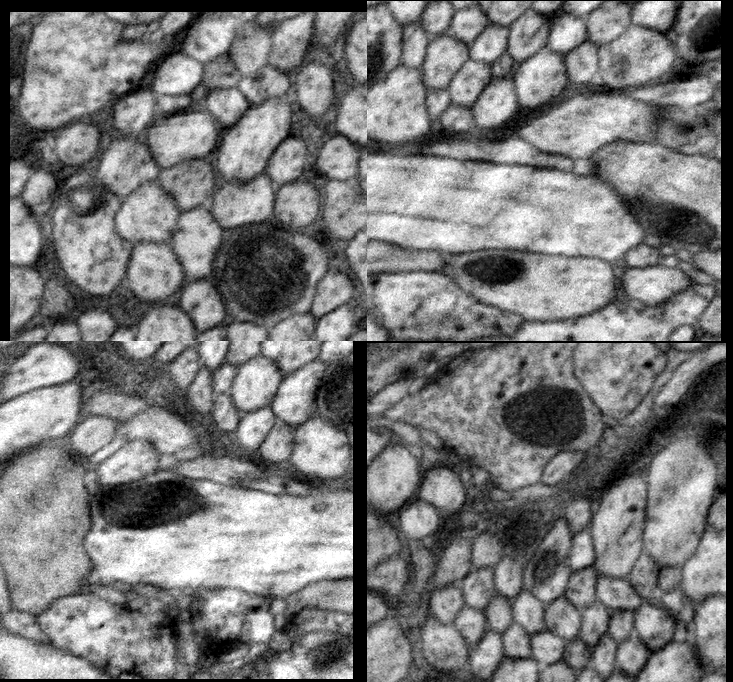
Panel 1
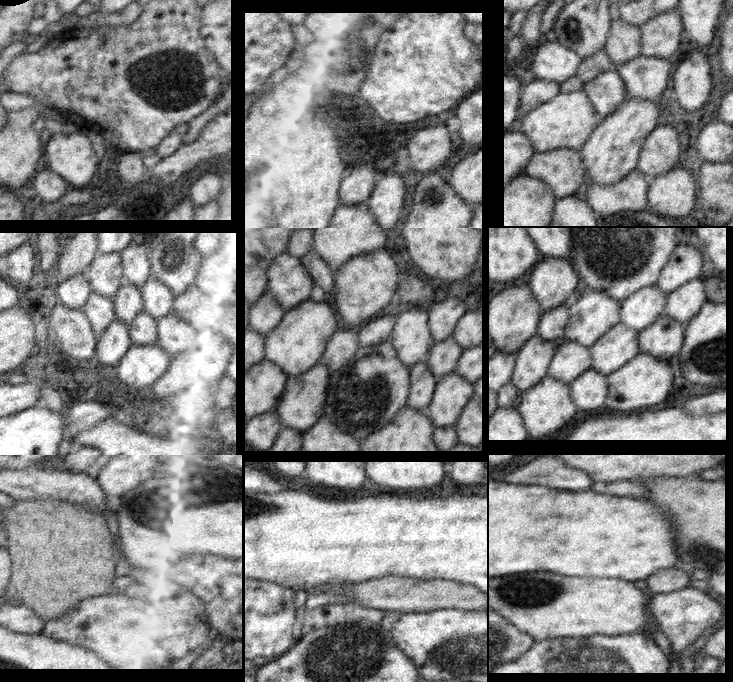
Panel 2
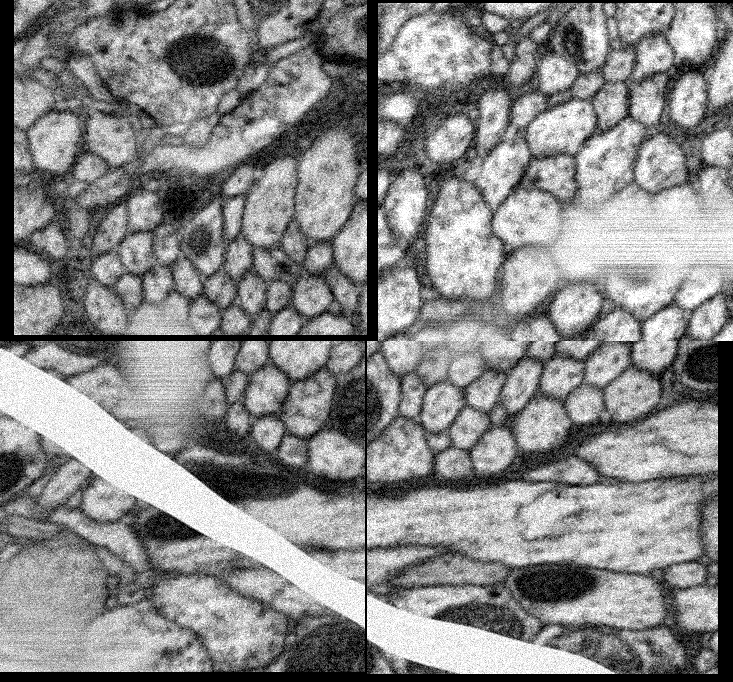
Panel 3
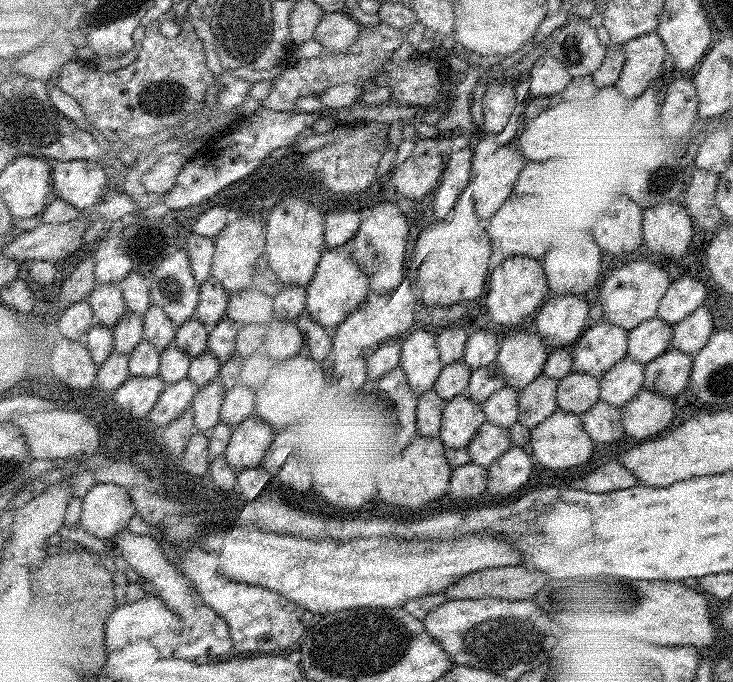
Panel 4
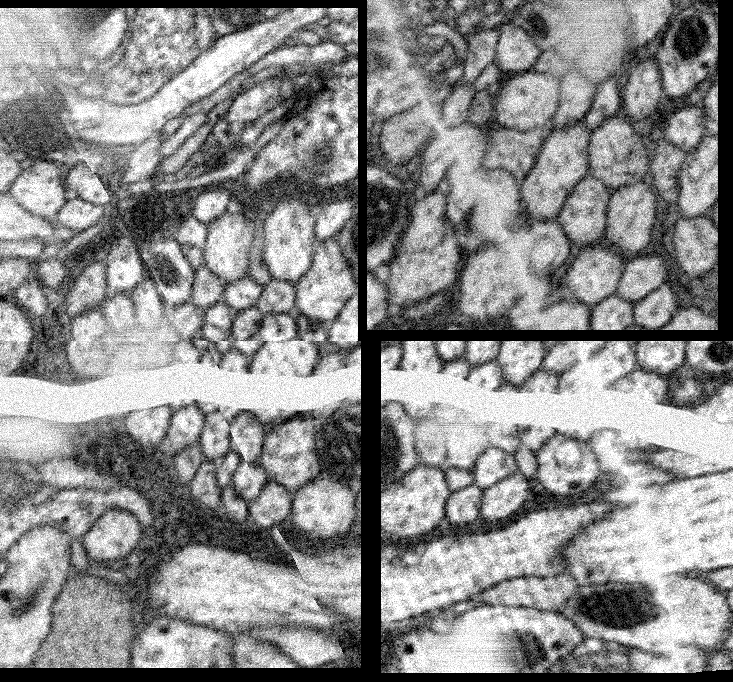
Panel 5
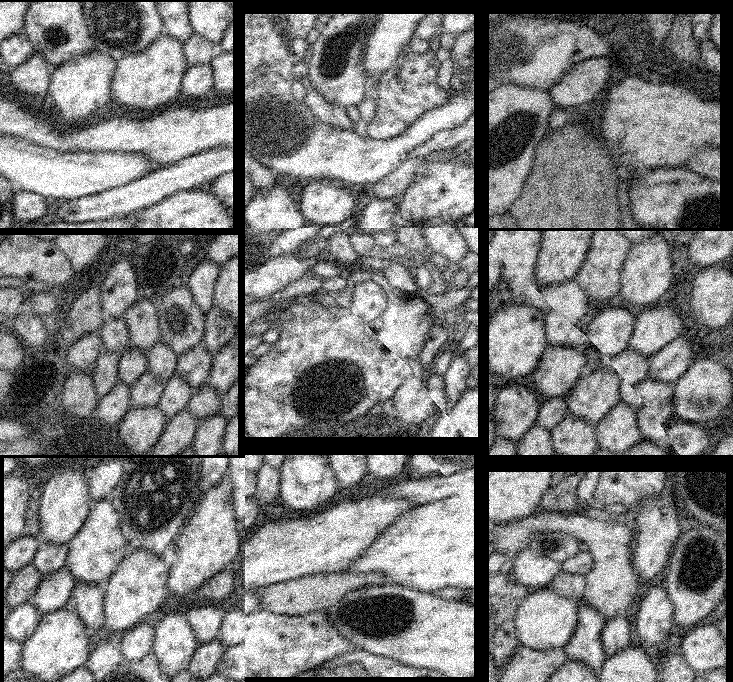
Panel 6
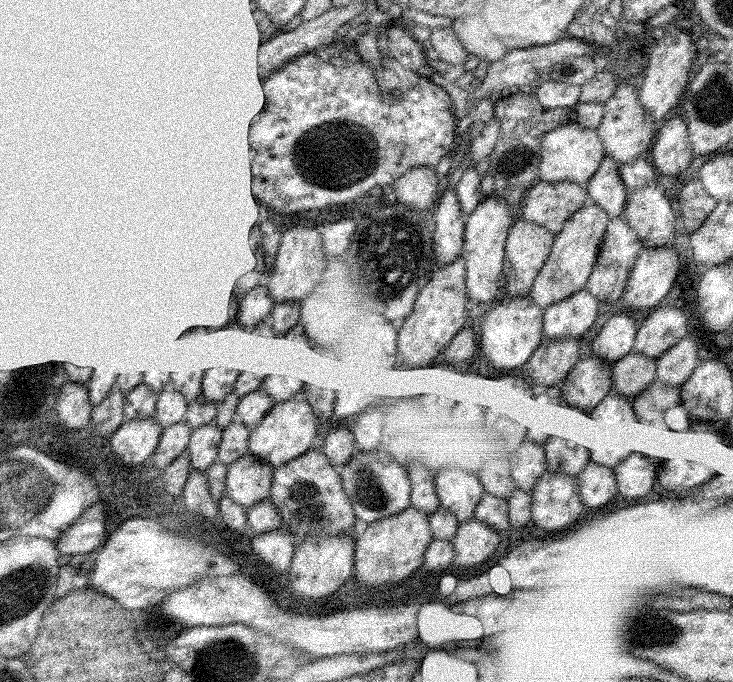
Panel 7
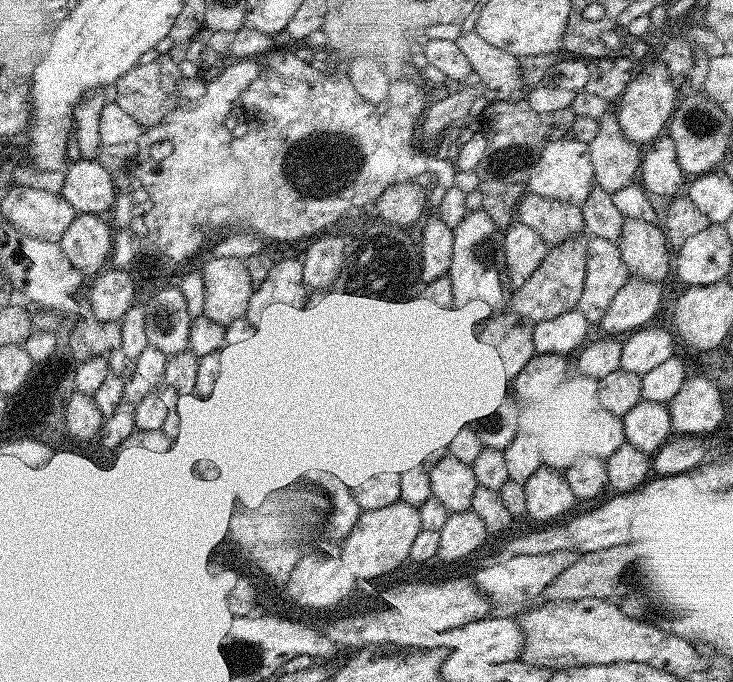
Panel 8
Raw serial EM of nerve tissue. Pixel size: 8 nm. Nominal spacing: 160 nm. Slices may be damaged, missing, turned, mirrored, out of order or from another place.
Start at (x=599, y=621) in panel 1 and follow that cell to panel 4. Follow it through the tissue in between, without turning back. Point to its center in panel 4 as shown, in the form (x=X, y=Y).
(x=223, y=336)

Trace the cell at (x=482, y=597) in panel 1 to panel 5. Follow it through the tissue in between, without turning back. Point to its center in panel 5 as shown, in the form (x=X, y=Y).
(x=119, y=313)

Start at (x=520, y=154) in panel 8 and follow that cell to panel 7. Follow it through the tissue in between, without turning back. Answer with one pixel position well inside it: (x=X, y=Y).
(x=515, y=162)

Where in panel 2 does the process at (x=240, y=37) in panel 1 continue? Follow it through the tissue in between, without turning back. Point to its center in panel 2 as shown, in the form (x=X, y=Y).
(x=624, y=41)

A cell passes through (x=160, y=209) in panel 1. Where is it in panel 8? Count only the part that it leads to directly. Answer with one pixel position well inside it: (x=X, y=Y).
(x=525, y=250)

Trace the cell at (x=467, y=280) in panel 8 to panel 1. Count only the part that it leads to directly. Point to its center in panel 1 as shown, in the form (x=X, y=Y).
(x=127, y=163)

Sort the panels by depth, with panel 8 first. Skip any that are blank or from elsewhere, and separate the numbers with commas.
8, 7, 6, 5, 4, 3, 2, 1

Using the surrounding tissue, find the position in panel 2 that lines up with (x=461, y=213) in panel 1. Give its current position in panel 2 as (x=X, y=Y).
(x=473, y=551)

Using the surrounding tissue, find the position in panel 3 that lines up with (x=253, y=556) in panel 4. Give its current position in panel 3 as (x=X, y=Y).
(x=235, y=575)

